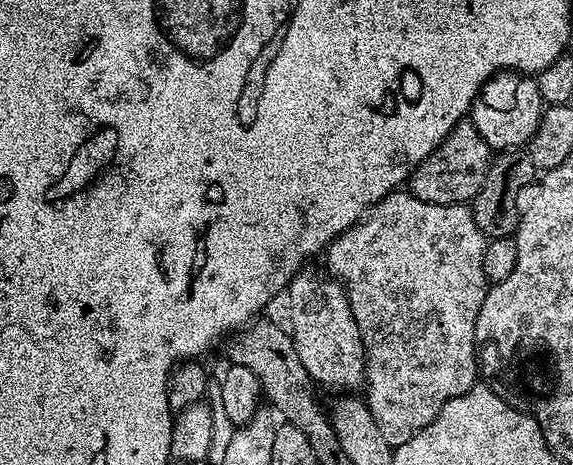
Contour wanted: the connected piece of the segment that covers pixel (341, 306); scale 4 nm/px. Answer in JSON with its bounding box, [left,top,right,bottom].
[287,266,365,390]

